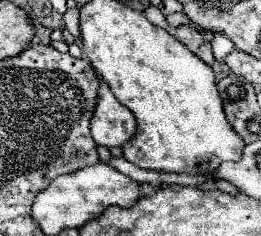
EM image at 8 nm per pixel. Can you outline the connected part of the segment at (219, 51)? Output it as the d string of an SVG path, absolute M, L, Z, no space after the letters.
M211 33L211 45L213 45L213 53L217 61L223 61L229 51L233 49L233 41L229 37L225 37L223 33Z

